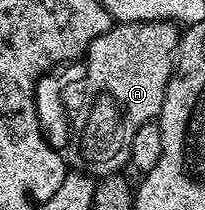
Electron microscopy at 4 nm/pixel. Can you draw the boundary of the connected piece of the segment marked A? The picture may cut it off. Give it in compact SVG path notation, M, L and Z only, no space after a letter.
M120 22L89 44L85 55L87 82L99 86L100 98L90 103L82 123L83 162L87 165L83 166L87 174L99 180L110 178L130 163L137 128L156 121L163 107L167 85L175 71L180 37L180 27L173 22Z

